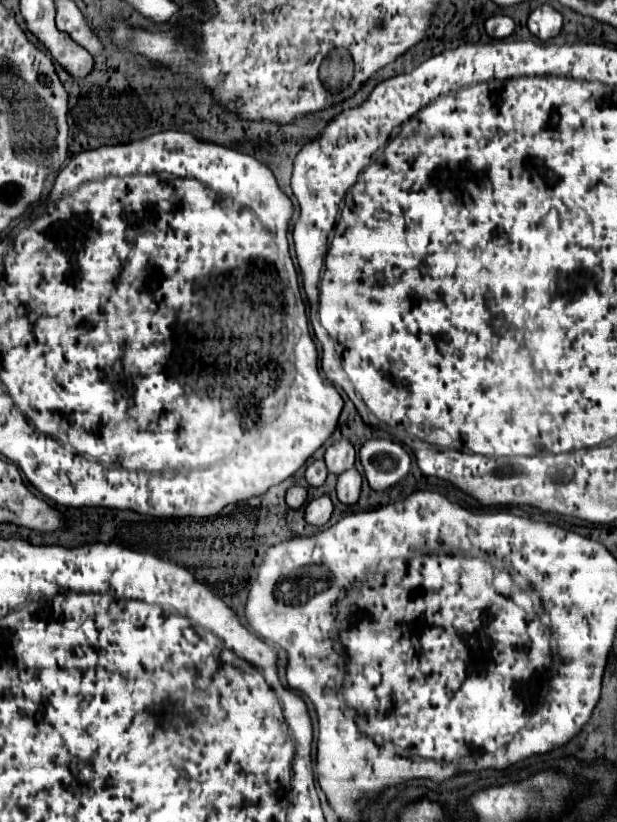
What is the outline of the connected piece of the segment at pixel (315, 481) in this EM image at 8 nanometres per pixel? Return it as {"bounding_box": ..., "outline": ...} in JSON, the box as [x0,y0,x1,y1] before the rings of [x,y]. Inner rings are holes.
{"bounding_box":[306,460,326,488],"outline":[[[316,460],[314,464],[310,464],[306,468],[306,482],[310,486],[318,488],[318,486],[324,484],[324,480],[326,480],[326,464],[324,464],[324,460]]]}

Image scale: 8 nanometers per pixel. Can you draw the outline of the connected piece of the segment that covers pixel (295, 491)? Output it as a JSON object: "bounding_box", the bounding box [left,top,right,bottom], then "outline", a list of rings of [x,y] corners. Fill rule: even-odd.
{"bounding_box":[286,486,306,510],"outline":[[[292,486],[288,492],[286,492],[286,504],[294,510],[298,510],[300,506],[304,506],[306,502],[306,488],[302,486]]]}

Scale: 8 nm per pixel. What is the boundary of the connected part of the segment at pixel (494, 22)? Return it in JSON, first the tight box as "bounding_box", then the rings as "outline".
{"bounding_box":[486,16,514,40],"outline":[[[492,16],[486,20],[486,34],[490,38],[502,40],[514,32],[514,20],[510,16]]]}

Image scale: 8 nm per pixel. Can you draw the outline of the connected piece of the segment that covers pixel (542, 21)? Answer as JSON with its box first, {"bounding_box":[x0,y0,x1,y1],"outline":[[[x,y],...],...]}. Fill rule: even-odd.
{"bounding_box":[528,4,562,42],"outline":[[[550,4],[538,6],[528,18],[528,30],[542,42],[558,36],[562,30],[562,14],[556,12]]]}

